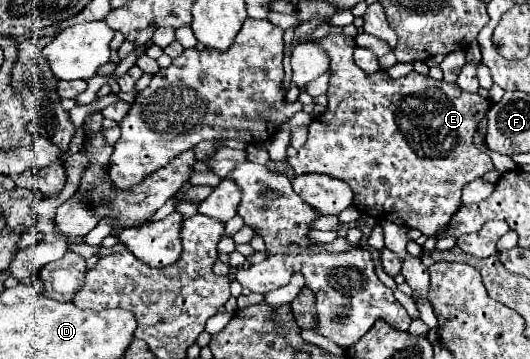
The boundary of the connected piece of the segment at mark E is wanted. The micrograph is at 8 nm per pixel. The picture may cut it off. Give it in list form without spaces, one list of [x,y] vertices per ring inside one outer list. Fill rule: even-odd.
[[[333,34],[317,44],[331,56],[333,76],[329,78],[327,90],[329,106],[309,124],[309,136],[299,154],[289,158],[295,174],[327,174],[343,180],[353,190],[353,206],[361,214],[367,214],[377,222],[389,220],[417,228],[425,236],[433,236],[439,228],[449,224],[451,214],[461,206],[463,186],[493,170],[491,158],[473,146],[473,134],[491,102],[479,94],[459,90],[457,84],[433,80],[417,72],[409,72],[397,80],[389,78],[385,70],[365,74],[353,62],[353,38]]]

